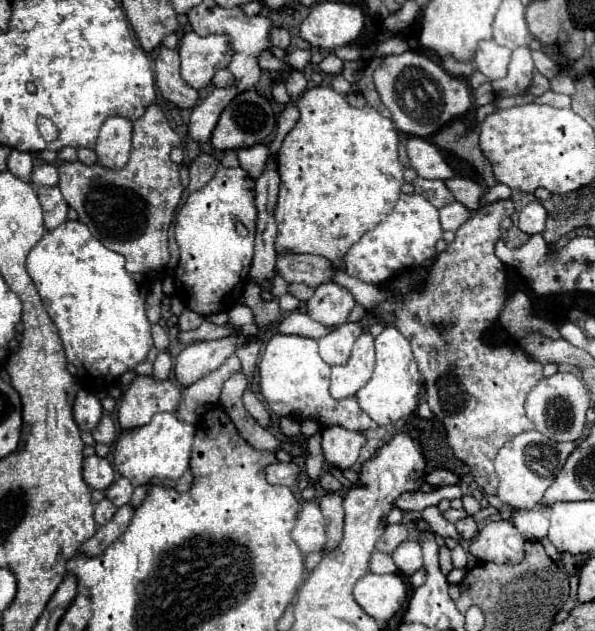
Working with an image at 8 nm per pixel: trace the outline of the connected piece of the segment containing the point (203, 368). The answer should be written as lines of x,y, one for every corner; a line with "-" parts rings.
231,335
231,337
217,339
217,341
197,341
197,343
187,345
179,353
177,365
175,365
175,375
177,375
179,383
189,387
195,381
199,381
201,377
205,377
211,371
215,371
217,367
221,367
225,363
225,359
235,353
237,343
239,343
237,339
239,337

